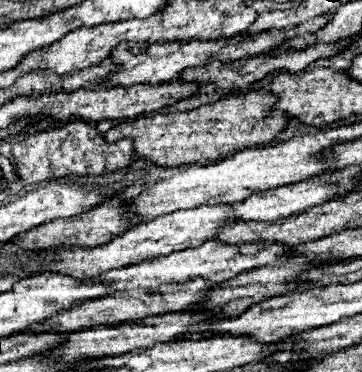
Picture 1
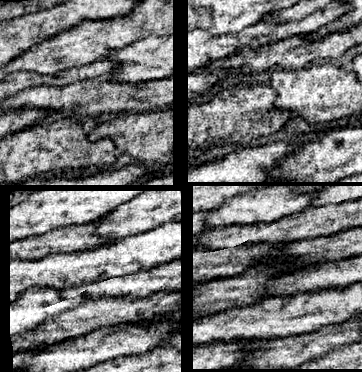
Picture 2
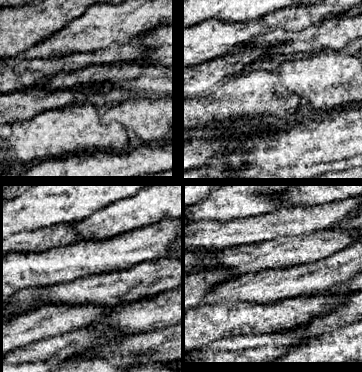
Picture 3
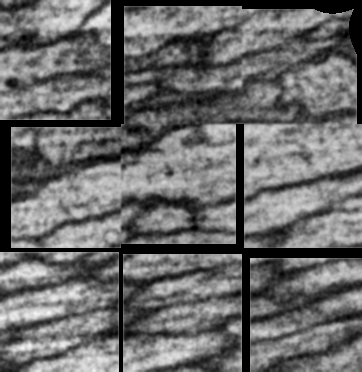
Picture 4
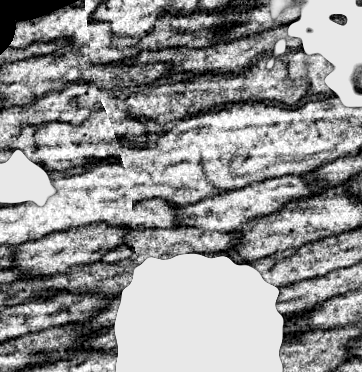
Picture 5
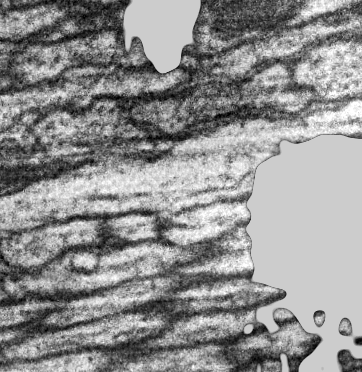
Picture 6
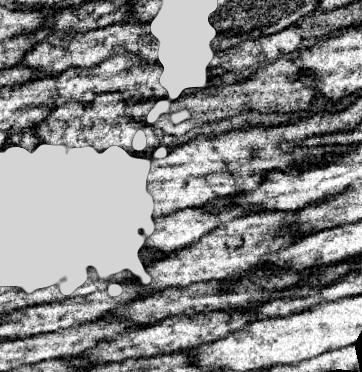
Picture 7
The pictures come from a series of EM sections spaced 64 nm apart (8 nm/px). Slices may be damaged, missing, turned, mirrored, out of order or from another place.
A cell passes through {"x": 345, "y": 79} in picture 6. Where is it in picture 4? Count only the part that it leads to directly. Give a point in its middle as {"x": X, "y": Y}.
{"x": 335, "y": 86}

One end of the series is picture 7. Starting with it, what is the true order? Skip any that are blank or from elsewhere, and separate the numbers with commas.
7, 6, 5, 4, 3, 2, 1

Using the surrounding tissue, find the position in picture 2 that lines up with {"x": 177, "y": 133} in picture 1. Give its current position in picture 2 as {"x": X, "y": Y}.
{"x": 158, "y": 135}

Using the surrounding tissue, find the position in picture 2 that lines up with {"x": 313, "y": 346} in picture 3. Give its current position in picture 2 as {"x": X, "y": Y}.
{"x": 330, "y": 349}

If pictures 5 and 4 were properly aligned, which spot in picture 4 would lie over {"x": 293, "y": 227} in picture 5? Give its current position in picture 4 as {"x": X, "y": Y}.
{"x": 298, "y": 236}

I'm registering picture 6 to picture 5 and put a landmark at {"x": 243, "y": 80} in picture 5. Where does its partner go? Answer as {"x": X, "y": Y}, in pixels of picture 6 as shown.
{"x": 246, "y": 90}

